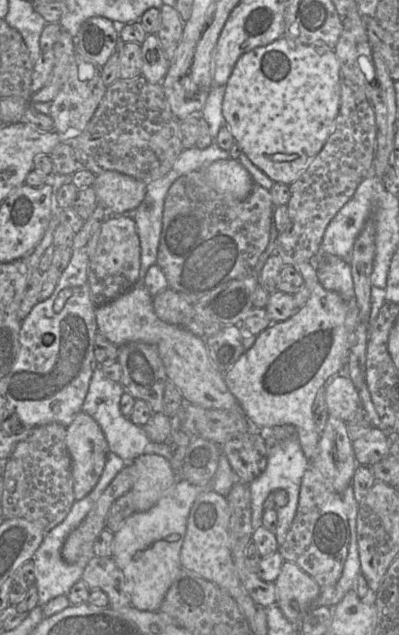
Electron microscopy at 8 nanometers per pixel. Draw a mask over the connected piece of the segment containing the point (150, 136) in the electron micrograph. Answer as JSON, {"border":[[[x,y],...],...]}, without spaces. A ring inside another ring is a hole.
{"border":[[[141,75],[129,80],[117,79],[107,87],[94,115],[80,134],[73,137],[60,135],[60,142],[49,154],[53,173],[71,176],[80,170],[90,171],[94,175],[116,171],[148,185],[166,175],[184,150],[179,125],[180,121],[172,113],[161,83],[151,84]]]}

